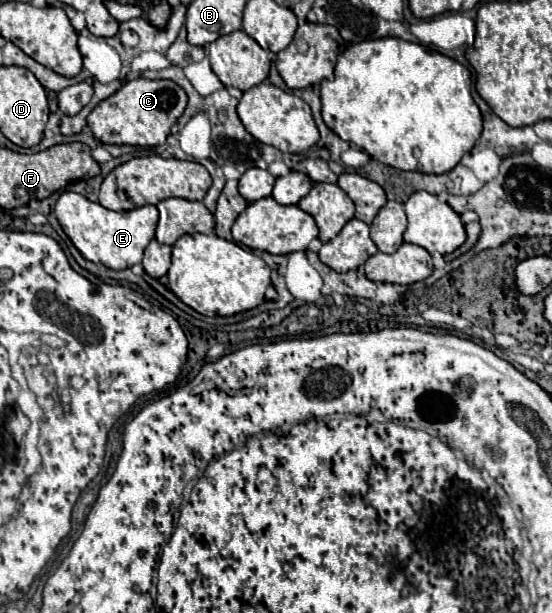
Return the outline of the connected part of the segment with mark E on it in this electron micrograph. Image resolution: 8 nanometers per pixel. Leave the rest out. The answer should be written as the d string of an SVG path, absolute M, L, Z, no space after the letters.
M67 190L58 197L54 211L64 233L70 237L84 259L102 263L116 271L128 269L142 261L142 253L154 237L158 221L158 209L154 205L144 205L132 211L110 211L100 203L92 203L86 197Z

